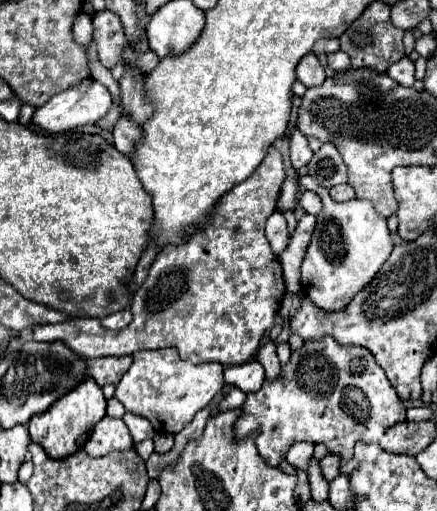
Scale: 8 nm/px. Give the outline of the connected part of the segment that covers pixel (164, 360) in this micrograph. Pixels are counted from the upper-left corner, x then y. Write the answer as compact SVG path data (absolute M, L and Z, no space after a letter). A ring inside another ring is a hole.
M142 350L138 354L132 354L134 362L130 366L130 370L122 376L122 380L116 384L116 398L124 404L126 412L138 414L138 416L146 416L146 420L150 420L150 424L154 426L156 432L170 432L170 434L178 434L184 426L190 424L190 420L194 418L196 412L200 412L202 408L206 408L212 398L224 388L224 366L218 362L202 362L202 364L192 364L192 362L184 362L178 358L176 350Z

